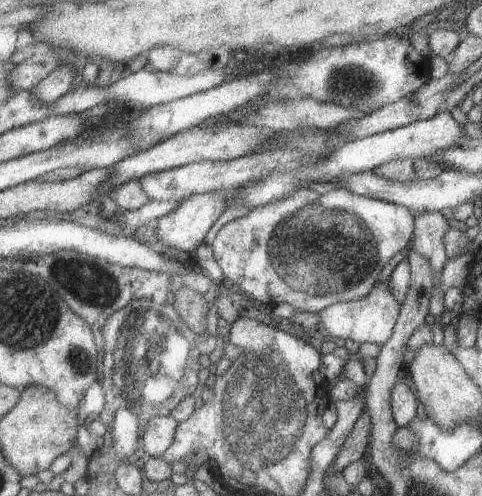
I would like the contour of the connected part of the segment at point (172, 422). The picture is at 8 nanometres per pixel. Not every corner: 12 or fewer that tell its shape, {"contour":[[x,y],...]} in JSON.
{"contour":[[171,415],[147,421],[140,440],[147,456],[160,457],[173,442]]}

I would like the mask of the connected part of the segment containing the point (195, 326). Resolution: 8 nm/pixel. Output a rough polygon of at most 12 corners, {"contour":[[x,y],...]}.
{"contour":[[189,287],[172,305],[191,331],[206,333],[210,305]]}

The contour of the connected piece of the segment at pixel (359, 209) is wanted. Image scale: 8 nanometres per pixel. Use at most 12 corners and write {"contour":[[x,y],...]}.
{"contour":[[299,187],[212,240],[225,283],[318,313],[410,247],[408,208]]}

